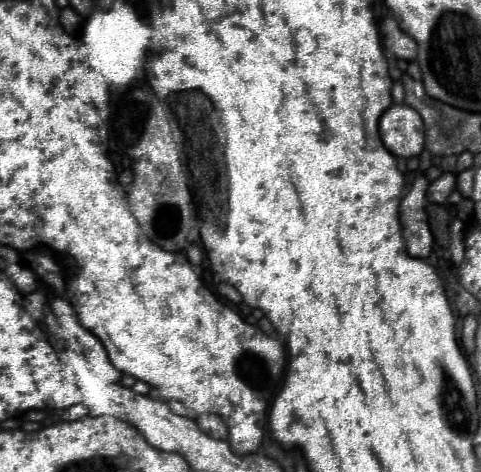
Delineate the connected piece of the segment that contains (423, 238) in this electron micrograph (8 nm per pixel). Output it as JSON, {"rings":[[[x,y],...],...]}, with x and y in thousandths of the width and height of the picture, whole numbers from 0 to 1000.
{"rings":[[[865,375],[852,409],[832,430],[832,468],[840,485],[840,515],[852,544],[886,549],[898,534],[902,502],[896,492],[881,434],[886,434],[890,383]]]}

